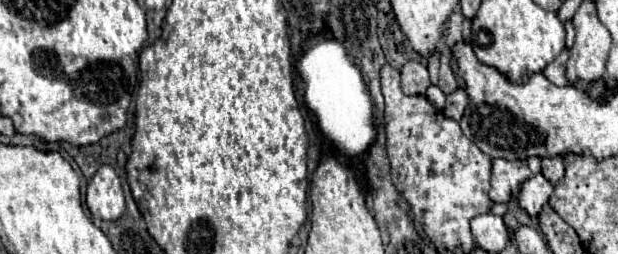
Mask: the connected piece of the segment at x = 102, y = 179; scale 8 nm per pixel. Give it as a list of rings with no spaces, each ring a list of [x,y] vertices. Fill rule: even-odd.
[[[101,165],[87,187],[87,207],[93,219],[117,221],[125,211],[121,181],[113,167]]]

